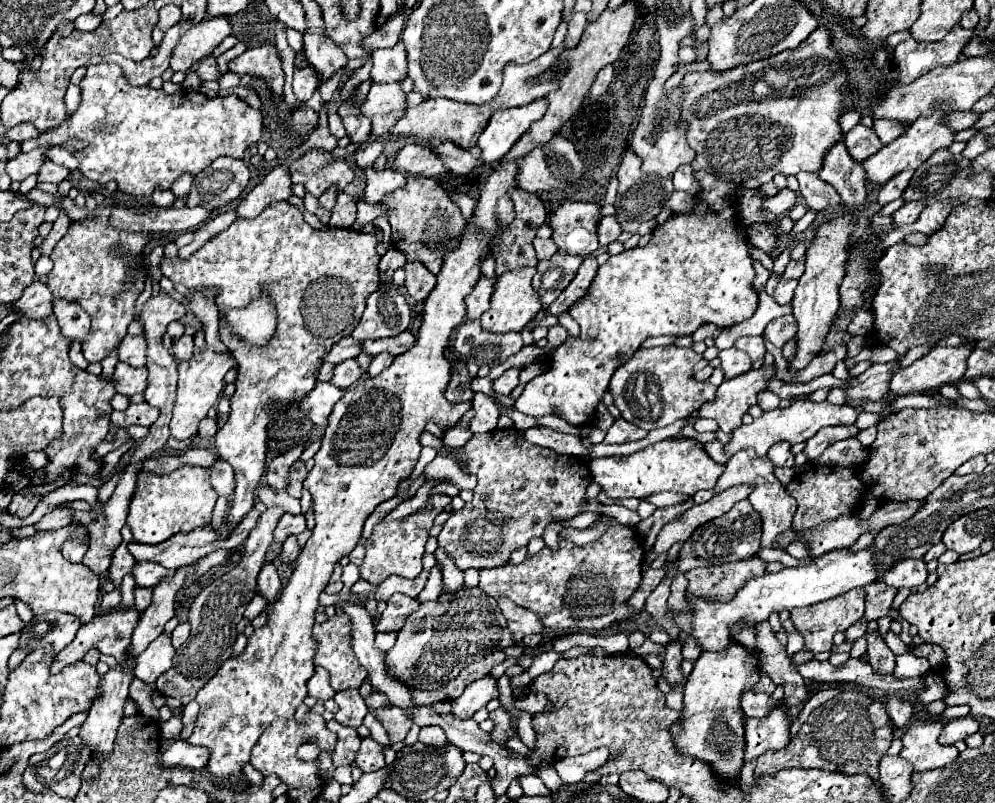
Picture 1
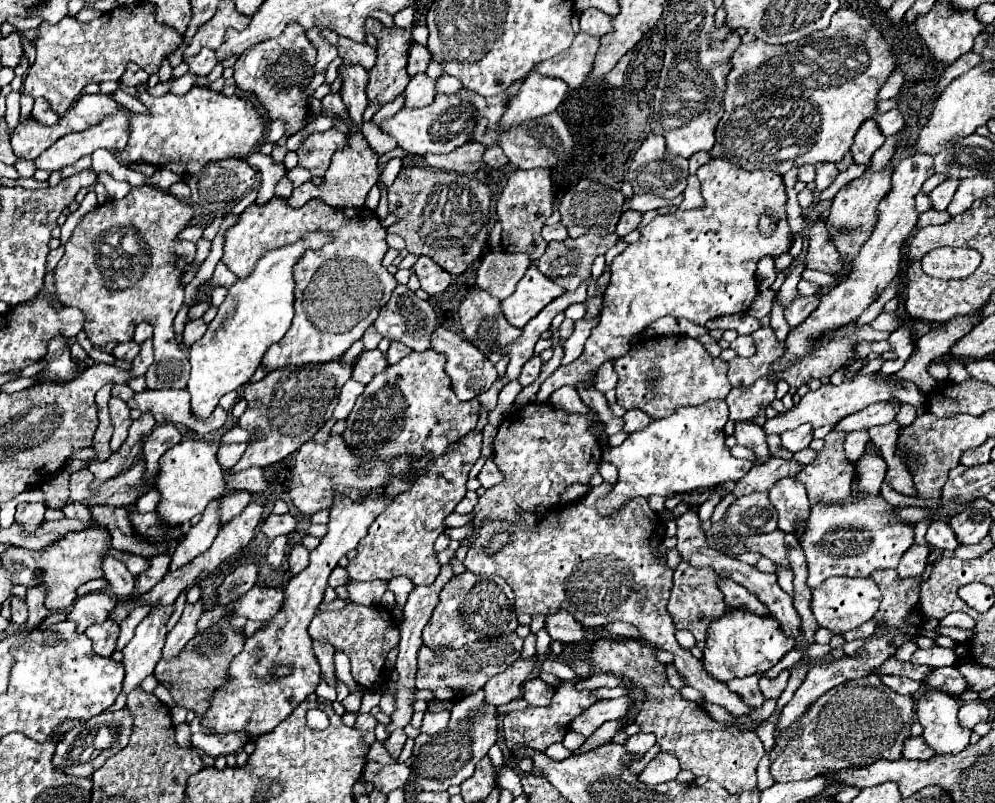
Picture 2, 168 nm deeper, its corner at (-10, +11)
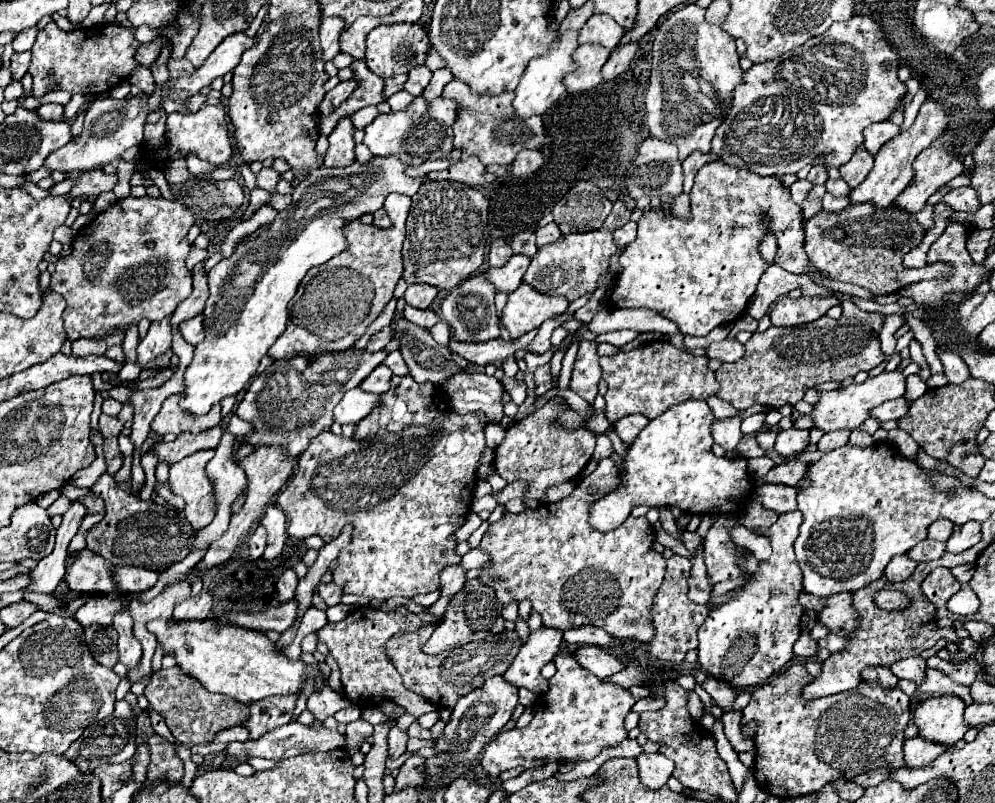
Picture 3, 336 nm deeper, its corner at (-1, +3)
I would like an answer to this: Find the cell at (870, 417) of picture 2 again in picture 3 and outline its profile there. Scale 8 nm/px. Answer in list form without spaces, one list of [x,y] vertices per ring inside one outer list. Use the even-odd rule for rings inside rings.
[[[897,398],[897,400],[889,400],[877,408],[873,408],[871,412],[871,418],[879,420],[879,422],[885,422],[885,420],[899,420],[907,414],[909,410],[909,404],[905,398]]]

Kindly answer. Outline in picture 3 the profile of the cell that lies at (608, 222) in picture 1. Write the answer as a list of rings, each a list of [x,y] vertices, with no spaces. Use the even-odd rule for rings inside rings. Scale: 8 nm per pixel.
[[[627,222],[621,228],[617,228],[617,232],[613,234],[613,240],[615,240],[617,248],[625,248],[629,242],[633,242],[635,234],[637,234],[637,224],[635,222]]]

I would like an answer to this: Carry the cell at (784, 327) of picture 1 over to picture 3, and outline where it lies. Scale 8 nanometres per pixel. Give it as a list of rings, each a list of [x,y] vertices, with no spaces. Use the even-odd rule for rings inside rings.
[[[783,296],[771,310],[769,318],[775,326],[799,326],[815,322],[817,318],[825,316],[825,312],[839,304],[837,298],[789,298]]]

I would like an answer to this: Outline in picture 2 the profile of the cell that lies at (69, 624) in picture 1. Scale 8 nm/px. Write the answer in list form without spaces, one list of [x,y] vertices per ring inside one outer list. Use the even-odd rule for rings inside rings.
[[[92,592],[78,598],[70,610],[68,620],[78,624],[78,630],[84,632],[88,626],[96,622],[104,622],[114,610],[116,600],[106,592]]]

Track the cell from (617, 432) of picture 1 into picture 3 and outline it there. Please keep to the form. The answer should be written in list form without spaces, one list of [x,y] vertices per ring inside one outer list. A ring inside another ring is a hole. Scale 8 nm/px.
[[[631,414],[631,416],[621,418],[621,420],[615,422],[613,426],[615,426],[617,434],[621,436],[621,440],[629,446],[629,444],[637,438],[637,434],[647,426],[647,422],[649,422],[649,420],[647,420],[643,414]]]

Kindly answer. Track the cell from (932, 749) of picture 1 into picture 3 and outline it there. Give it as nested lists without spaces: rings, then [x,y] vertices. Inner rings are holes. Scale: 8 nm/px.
[[[935,696],[927,698],[915,704],[913,708],[913,724],[919,728],[919,736],[923,740],[929,740],[933,744],[941,744],[945,748],[955,746],[959,740],[963,740],[963,734],[969,730],[963,722],[963,708],[965,702],[957,696]]]

